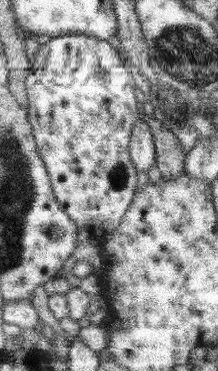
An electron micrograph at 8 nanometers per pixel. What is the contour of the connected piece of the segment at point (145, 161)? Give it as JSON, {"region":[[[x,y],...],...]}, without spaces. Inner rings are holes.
{"region":[[[140,120],[132,133],[132,160],[136,170],[148,172],[157,166],[156,137],[152,132],[152,126]]]}

